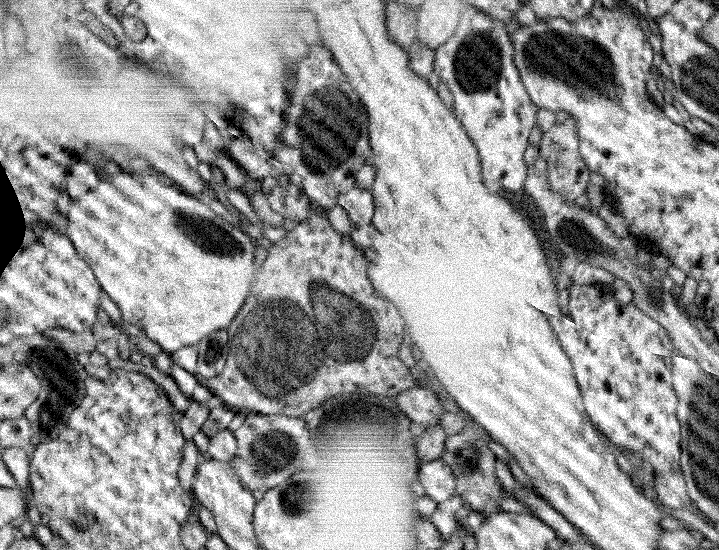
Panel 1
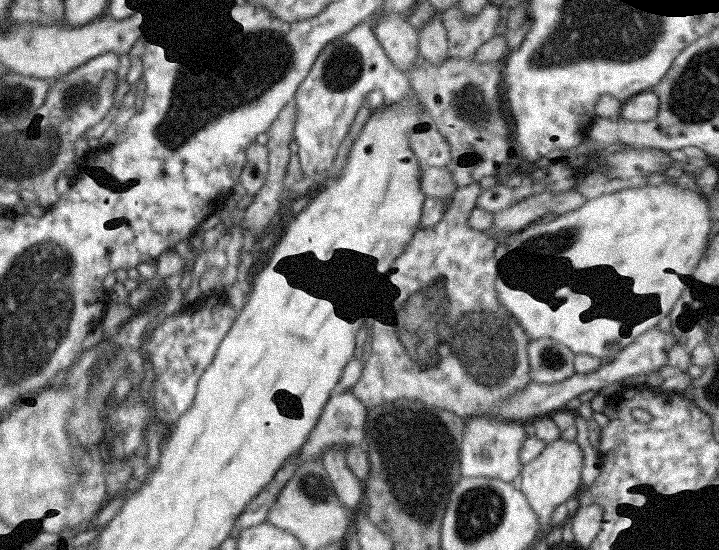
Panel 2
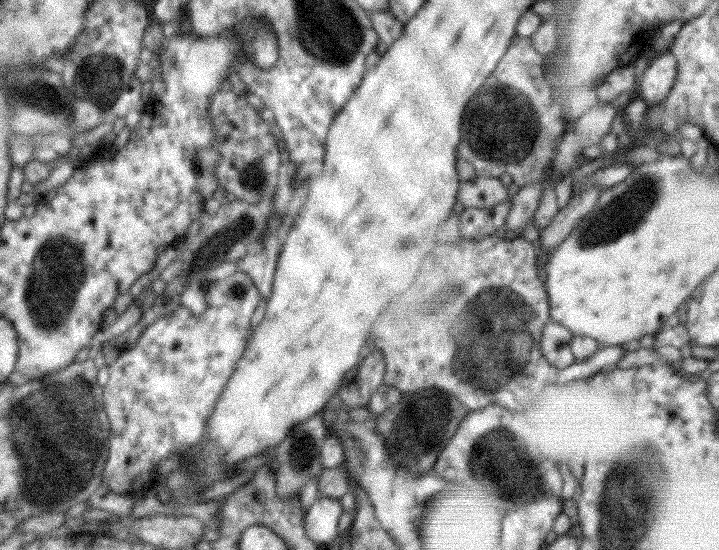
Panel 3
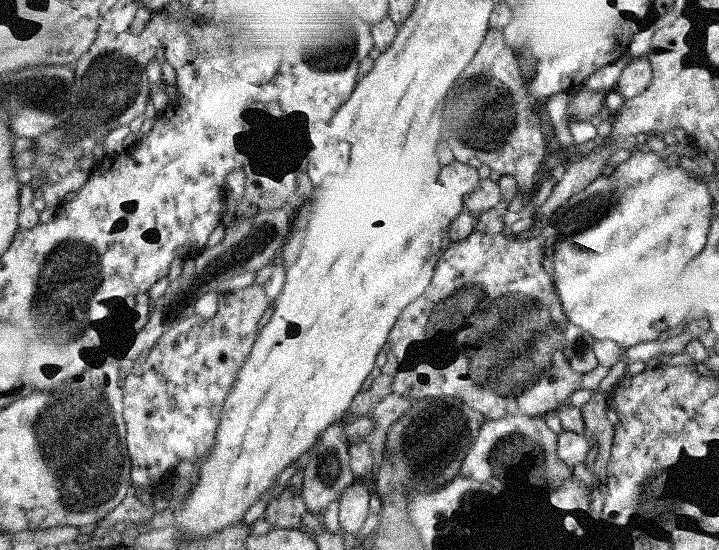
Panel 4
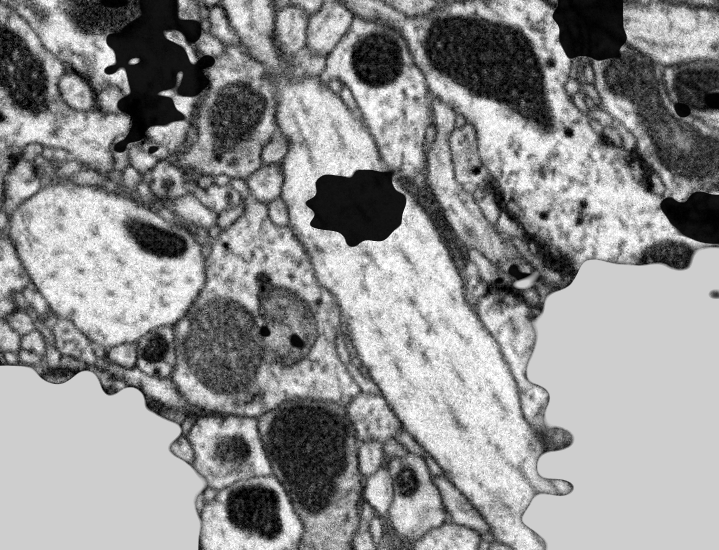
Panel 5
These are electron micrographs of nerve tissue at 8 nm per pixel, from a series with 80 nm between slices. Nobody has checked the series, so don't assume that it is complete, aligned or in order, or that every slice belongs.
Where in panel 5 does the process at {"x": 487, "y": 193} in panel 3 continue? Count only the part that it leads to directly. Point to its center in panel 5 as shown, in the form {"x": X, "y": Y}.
{"x": 265, "y": 185}

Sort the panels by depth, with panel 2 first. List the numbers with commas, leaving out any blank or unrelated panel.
2, 5, 1, 4, 3

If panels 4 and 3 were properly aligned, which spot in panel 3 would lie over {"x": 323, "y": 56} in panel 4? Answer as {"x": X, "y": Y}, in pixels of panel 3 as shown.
{"x": 324, "y": 50}

